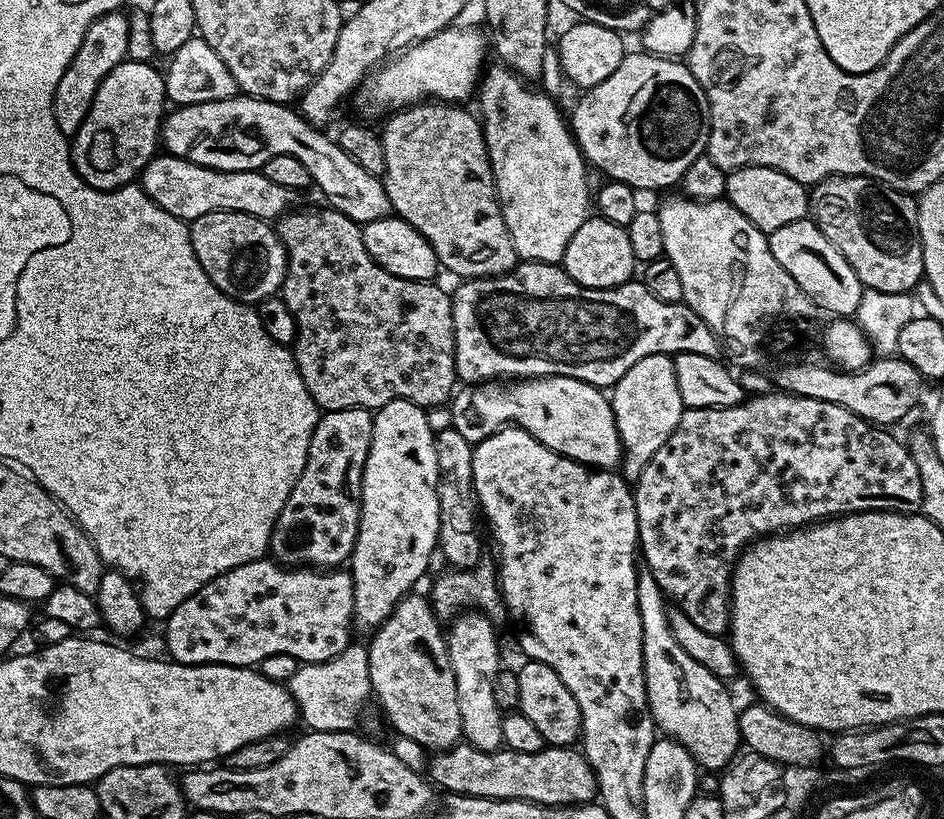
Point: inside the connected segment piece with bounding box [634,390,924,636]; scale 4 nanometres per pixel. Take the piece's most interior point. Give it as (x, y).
(727, 476)

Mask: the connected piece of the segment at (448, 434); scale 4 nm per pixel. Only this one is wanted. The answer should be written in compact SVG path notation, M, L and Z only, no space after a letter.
M450 427L435 433L435 454L439 466L439 538L437 540L440 554L446 558L451 567L473 568L480 563L483 554L482 542L476 526L478 505L473 490L473 445Z

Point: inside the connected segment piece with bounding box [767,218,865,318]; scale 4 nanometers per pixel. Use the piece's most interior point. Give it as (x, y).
(802, 250)

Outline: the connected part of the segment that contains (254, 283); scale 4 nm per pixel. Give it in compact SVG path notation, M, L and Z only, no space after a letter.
M211 212L191 221L190 231L194 254L202 270L206 270L210 282L214 282L214 286L218 286L222 294L240 300L244 304L258 306L263 300L273 299L283 289L284 275L288 269L288 255L284 244L280 241L280 235L269 221L259 220L241 212Z

